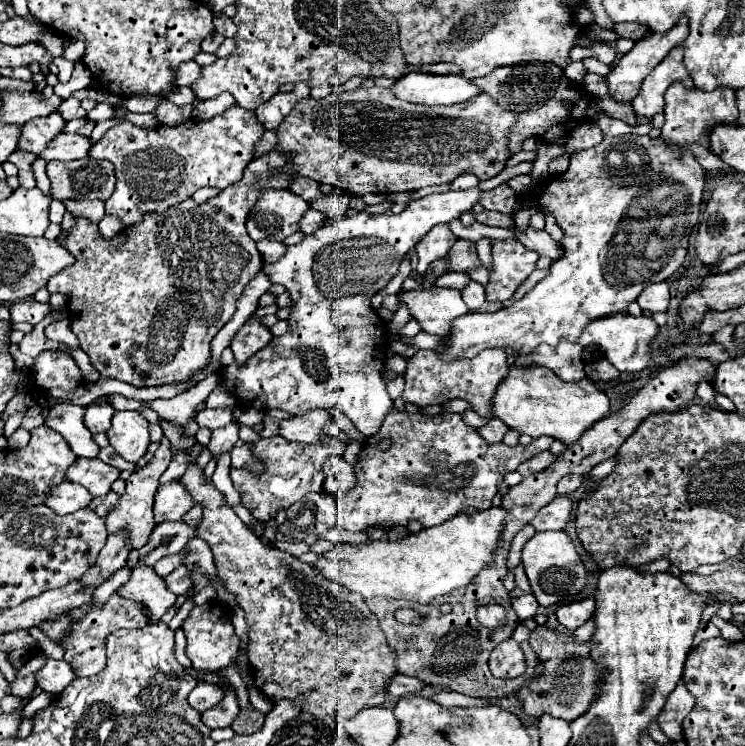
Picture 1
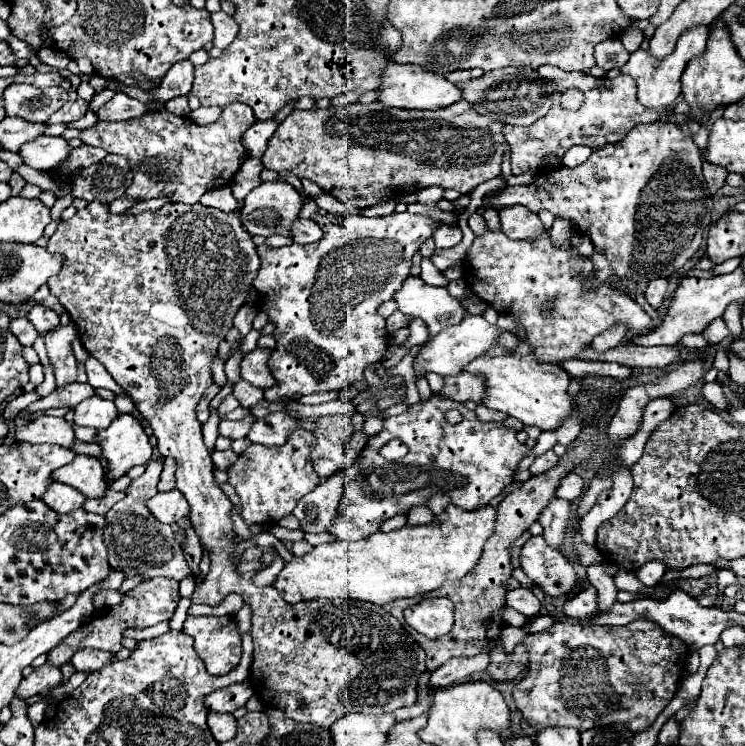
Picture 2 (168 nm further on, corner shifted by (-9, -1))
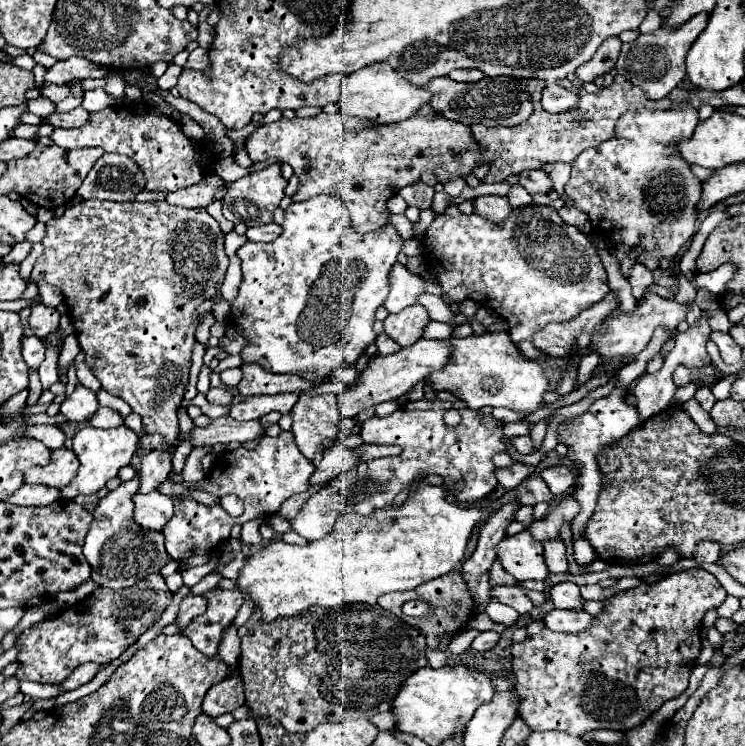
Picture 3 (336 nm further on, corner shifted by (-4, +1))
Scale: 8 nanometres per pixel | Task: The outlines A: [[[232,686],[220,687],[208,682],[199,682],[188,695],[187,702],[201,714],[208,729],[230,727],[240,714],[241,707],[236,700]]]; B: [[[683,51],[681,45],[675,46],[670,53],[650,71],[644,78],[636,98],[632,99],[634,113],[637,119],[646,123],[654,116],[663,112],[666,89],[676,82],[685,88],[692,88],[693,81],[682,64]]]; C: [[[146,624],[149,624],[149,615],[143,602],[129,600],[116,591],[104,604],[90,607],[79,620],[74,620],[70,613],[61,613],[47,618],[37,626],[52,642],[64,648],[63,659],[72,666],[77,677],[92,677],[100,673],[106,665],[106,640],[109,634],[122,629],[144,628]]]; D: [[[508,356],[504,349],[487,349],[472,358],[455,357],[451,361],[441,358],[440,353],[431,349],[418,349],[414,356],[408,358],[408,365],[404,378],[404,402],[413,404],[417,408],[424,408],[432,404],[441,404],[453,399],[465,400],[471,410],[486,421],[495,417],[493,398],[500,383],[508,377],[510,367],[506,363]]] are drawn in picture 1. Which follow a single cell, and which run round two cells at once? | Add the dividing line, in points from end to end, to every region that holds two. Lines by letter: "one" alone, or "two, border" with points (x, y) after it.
A: two, border (218, 688), (223, 694), (222, 697), (202, 714)
B: one
C: one
D: one

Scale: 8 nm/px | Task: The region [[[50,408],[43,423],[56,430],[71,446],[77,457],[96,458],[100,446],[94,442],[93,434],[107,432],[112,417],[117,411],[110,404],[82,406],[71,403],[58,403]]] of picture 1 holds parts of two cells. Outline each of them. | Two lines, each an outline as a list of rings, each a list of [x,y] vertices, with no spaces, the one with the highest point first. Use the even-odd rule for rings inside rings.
[[[58,403],[49,408],[50,412],[43,424],[61,434],[77,457],[98,457],[100,446],[94,442],[93,434],[84,425],[86,407],[71,403]]]
[[[91,403],[86,406],[84,425],[92,434],[107,432],[116,411],[110,404],[94,405]]]

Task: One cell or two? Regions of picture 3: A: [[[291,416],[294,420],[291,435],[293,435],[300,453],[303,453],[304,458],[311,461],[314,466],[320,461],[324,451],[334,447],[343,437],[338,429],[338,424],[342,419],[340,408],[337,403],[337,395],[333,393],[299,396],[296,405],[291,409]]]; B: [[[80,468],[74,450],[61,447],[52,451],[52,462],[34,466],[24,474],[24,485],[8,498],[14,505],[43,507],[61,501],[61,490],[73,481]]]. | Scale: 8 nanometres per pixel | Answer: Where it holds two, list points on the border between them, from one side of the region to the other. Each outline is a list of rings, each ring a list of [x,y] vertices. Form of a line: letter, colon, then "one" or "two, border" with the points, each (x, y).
A: one
B: two, border (24, 484), (46, 484), (61, 489)

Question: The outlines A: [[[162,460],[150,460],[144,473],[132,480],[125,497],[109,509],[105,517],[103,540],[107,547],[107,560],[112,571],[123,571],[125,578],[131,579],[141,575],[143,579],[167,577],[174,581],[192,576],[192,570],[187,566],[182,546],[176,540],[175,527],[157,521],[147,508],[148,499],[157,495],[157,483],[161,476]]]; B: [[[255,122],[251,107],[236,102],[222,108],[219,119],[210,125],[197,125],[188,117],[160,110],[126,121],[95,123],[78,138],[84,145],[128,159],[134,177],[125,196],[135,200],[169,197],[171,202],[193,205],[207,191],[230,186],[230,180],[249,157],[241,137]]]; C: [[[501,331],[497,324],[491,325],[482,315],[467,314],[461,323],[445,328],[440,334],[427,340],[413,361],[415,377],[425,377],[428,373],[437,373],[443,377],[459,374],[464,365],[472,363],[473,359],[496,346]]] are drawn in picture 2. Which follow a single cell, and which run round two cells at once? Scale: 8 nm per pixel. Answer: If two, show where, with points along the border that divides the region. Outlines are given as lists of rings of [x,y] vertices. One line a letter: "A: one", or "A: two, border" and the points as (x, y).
A: one
B: one
C: one

